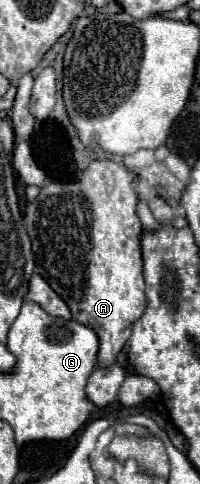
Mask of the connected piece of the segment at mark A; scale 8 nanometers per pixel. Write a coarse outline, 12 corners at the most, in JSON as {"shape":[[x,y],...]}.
{"shape":[[134,174],[26,206],[36,272],[116,362],[146,308]]}

